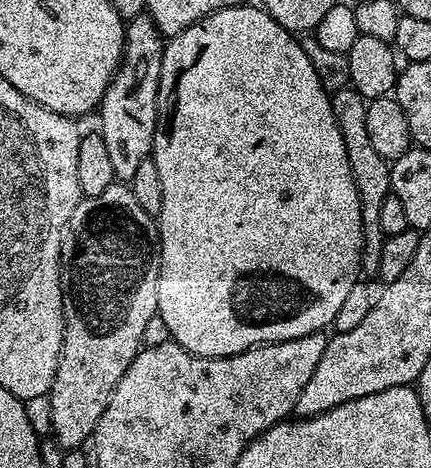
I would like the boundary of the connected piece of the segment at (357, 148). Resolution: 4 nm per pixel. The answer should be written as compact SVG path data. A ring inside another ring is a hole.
M348 85L331 95L333 117L337 121L337 129L341 129L341 141L345 141L345 153L349 157L349 169L353 173L353 181L357 185L357 193L361 201L361 217L363 218L363 257L361 271L364 276L378 276L381 265L381 249L385 238L381 229L381 201L391 194L391 163L373 149L373 141L369 141L369 129L365 126L365 113L368 100L361 93Z

